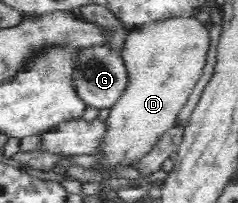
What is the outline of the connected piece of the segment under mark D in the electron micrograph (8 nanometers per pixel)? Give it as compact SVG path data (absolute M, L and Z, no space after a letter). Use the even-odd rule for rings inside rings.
M166 16L159 20L128 28L119 54L128 70L129 82L120 100L110 108L107 118L107 135L101 151L95 156L100 160L96 172L108 172L128 167L133 161L152 151L152 147L164 136L168 129L177 125L178 115L188 103L196 83L202 77L208 49L210 49L210 29L205 22L192 16Z

